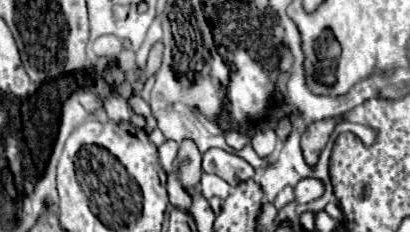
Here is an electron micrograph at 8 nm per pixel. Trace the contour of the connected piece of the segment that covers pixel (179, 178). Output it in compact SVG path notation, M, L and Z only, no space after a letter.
M183 140L179 144L177 154L177 170L169 174L167 178L167 190L169 190L169 202L181 210L189 210L191 196L185 188L199 186L199 178L203 174L201 168L201 152L197 150L197 144L193 140Z

